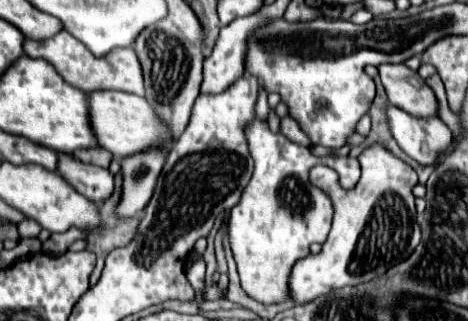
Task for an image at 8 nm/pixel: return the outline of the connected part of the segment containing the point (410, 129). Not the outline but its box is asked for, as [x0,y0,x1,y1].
[386,103,452,165]

